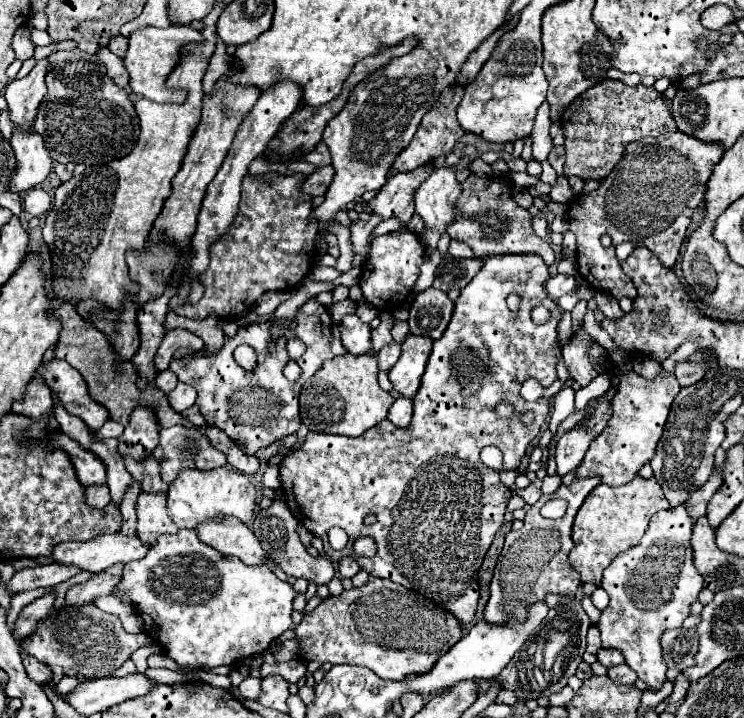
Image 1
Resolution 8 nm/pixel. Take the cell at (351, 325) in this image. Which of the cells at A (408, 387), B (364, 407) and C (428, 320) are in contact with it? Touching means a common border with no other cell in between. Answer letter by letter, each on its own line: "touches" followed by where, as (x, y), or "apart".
A: apart
B: touches (359, 354)
C: apart

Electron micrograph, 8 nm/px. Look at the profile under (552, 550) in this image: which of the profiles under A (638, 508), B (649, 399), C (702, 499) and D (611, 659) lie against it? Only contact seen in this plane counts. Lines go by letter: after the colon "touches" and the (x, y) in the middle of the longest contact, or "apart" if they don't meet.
A: touches (573, 546)
B: touches (589, 477)
C: apart
D: apart

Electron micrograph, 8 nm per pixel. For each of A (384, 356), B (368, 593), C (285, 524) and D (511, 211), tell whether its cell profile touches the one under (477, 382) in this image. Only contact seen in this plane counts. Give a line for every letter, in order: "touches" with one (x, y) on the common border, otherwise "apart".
A: apart
B: touches (412, 590)
C: touches (291, 512)
D: touches (518, 253)

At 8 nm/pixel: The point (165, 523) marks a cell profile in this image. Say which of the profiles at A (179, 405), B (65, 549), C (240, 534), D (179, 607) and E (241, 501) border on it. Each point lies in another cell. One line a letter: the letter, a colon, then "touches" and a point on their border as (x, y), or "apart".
A: apart
B: touches (142, 541)
C: apart
D: touches (163, 535)
E: touches (168, 514)

